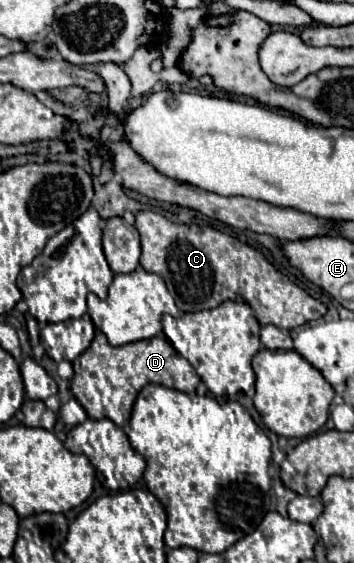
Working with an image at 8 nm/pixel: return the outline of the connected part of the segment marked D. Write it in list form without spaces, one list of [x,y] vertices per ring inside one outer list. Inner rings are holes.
[[[98,330],[92,346],[72,362],[74,377],[70,382],[73,397],[84,406],[88,416],[94,420],[108,418],[116,426],[126,426],[130,420],[132,404],[138,396],[138,392],[148,384],[164,384],[168,388],[180,390],[180,392],[194,392],[200,384],[200,376],[190,366],[190,362],[180,356],[172,344],[162,338],[154,336],[150,340],[138,340],[124,346],[110,346],[106,336]],[[114,376],[118,376],[118,388],[108,388],[108,384],[114,384]]]

